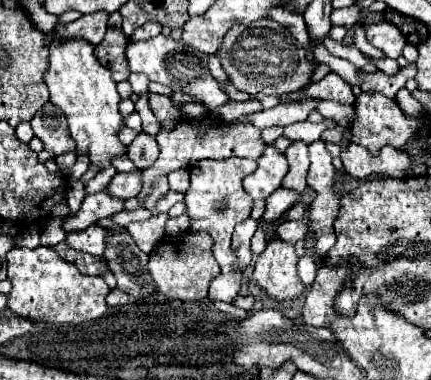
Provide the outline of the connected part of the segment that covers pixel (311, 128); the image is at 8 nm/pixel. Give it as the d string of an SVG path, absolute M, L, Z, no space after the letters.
M324 119L322 123L310 123L310 121L302 121L302 123L294 123L294 125L288 125L284 129L284 135L294 139L294 141L304 141L304 143L314 143L316 139L320 139L320 135L326 131L326 129L332 129L336 127L338 123L332 121L332 119Z

